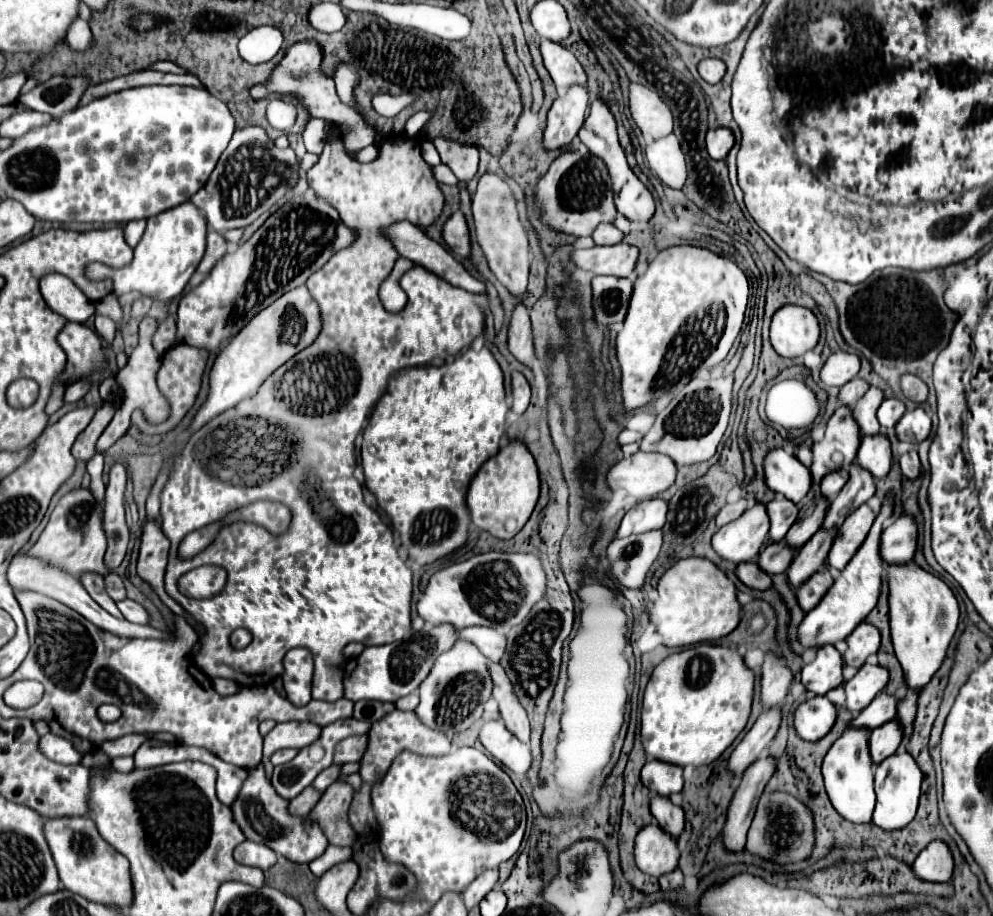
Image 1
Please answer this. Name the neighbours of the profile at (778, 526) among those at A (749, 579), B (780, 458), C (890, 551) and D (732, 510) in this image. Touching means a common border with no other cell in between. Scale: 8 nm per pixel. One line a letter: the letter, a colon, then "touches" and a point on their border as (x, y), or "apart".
A: apart
B: touches (786, 497)
C: apart
D: apart

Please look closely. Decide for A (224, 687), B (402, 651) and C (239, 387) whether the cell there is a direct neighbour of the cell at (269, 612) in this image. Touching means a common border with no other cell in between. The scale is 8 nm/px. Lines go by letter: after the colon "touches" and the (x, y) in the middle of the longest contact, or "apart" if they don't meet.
A: touches (228, 679)
B: touches (390, 642)
C: touches (289, 358)

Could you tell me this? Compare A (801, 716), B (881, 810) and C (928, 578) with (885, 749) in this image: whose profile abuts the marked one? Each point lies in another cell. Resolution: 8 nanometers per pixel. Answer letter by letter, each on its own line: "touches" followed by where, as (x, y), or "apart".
A: apart
B: touches (887, 756)
C: touches (902, 728)

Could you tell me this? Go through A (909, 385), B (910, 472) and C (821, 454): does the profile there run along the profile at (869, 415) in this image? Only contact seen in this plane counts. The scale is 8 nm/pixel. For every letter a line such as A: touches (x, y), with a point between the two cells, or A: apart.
A: apart
B: apart
C: touches (856, 421)

